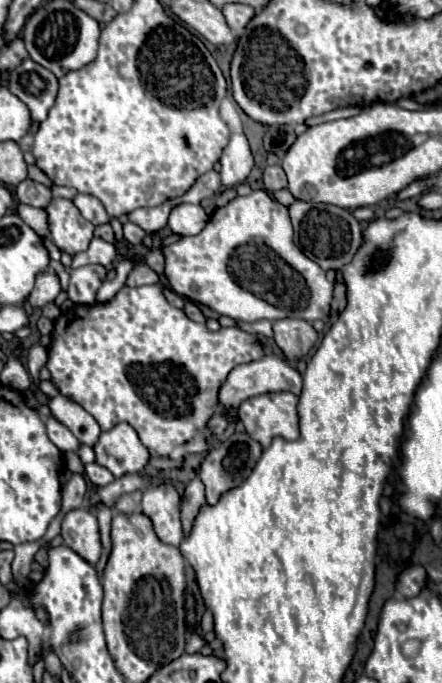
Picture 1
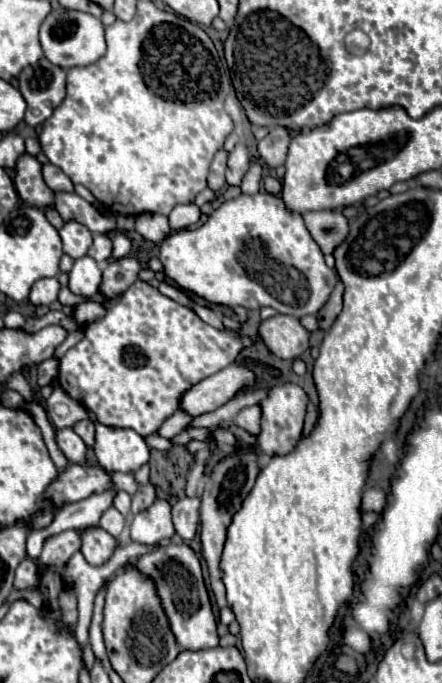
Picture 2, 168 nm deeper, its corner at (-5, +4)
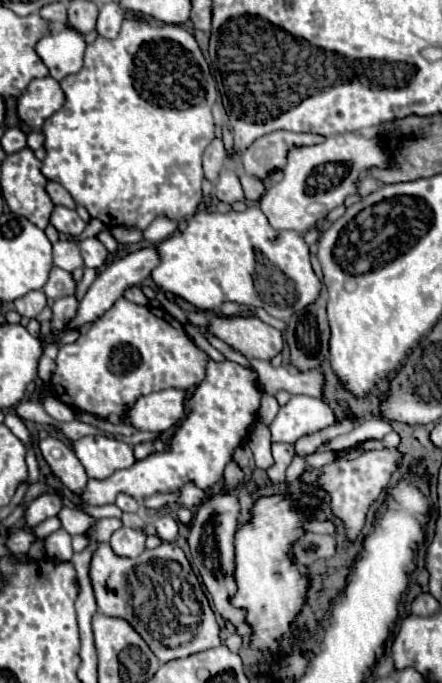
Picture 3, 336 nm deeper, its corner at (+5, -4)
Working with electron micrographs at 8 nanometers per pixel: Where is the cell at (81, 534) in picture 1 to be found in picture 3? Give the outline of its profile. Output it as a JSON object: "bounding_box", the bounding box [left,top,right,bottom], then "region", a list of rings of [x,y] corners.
{"bounding_box":[91,543,221,663],"region":[[[101,543],[91,559],[91,583],[99,611],[107,617],[129,621],[149,649],[153,649],[159,663],[221,645],[215,613],[183,549],[175,543],[161,543],[157,549],[145,549],[135,559],[117,557],[107,543]]]}

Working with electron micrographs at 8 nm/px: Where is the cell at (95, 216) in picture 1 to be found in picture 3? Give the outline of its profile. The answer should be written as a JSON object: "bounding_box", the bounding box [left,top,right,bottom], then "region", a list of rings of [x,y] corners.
{"bounding_box":[47,181,75,209],"region":[[[49,181],[49,183],[47,183],[47,193],[49,193],[49,197],[51,197],[51,201],[53,201],[55,205],[63,205],[63,207],[75,209],[75,203],[73,203],[71,195],[69,195],[59,183]]]}

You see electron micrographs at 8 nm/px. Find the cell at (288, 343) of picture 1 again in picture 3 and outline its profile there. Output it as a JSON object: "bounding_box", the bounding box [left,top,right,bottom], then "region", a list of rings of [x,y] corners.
{"bounding_box":[207,317,283,359],"region":[[[209,317],[207,333],[225,341],[247,359],[271,359],[283,349],[281,331],[259,317]]]}

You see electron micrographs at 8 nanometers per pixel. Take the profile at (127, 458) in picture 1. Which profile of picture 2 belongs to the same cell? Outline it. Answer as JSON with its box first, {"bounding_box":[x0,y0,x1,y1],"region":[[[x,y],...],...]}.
{"bounding_box":[95,423,149,473],"region":[[[97,423],[95,425],[95,457],[99,465],[111,471],[135,473],[141,465],[149,461],[149,447],[141,435],[133,429],[119,429],[107,427]]]}

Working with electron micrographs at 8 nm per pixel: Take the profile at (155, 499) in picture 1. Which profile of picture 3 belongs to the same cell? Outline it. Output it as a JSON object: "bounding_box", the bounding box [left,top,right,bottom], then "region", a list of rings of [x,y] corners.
{"bounding_box":[109,527,145,557],"region":[[[121,527],[119,531],[115,531],[111,535],[109,545],[111,545],[113,553],[119,557],[137,557],[145,549],[145,531]]]}

